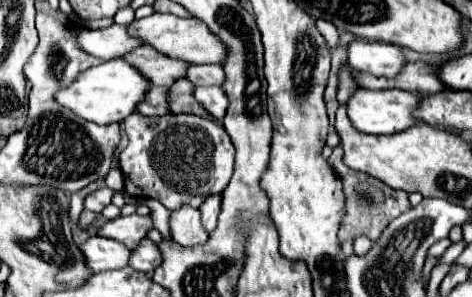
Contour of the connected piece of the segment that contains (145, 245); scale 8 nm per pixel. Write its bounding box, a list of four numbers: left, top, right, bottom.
[130,239,162,273]

